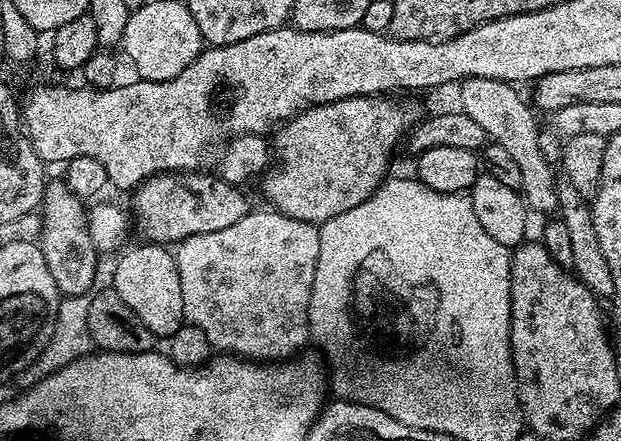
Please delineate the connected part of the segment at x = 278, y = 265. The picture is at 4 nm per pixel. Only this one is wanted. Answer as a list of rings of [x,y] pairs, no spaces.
[[[250,211],[242,219],[238,219],[238,223],[230,223],[230,227],[222,227],[222,231],[206,231],[205,233],[198,233],[196,235],[190,235],[185,241],[179,242],[175,246],[174,256],[176,259],[176,266],[178,267],[178,279],[182,279],[182,303],[184,304],[184,315],[185,318],[191,324],[198,325],[204,329],[206,333],[206,339],[209,341],[212,347],[215,347],[220,351],[227,351],[232,355],[243,355],[248,359],[276,359],[281,355],[288,355],[291,349],[296,349],[304,341],[304,332],[309,332],[310,326],[308,323],[308,304],[310,303],[310,291],[312,290],[312,284],[314,283],[314,267],[318,263],[318,243],[320,242],[320,230],[313,222],[310,221],[299,221],[293,217],[287,217],[286,214],[279,211],[268,211],[272,213],[256,213],[256,211]]]

